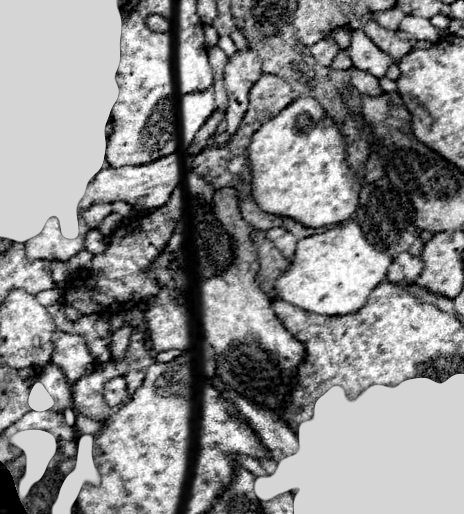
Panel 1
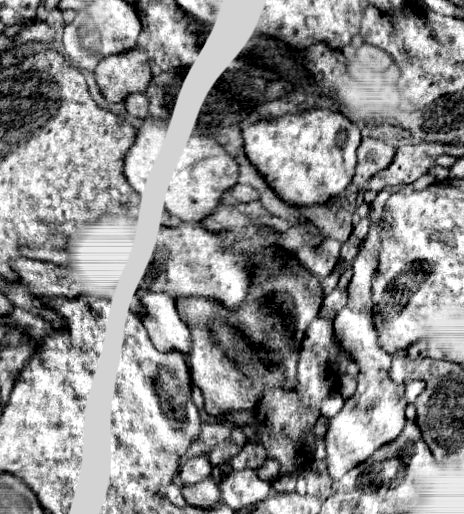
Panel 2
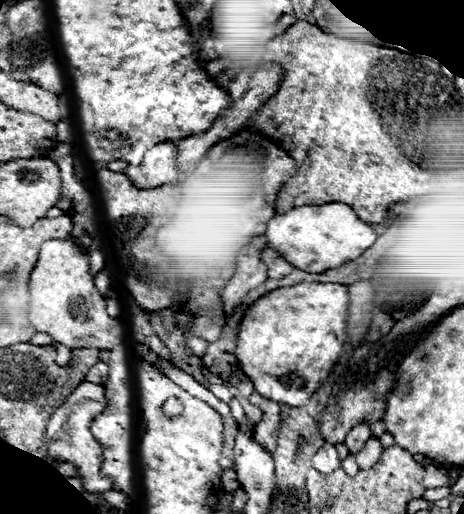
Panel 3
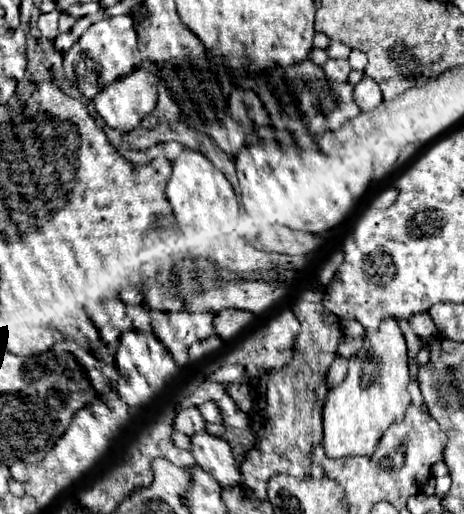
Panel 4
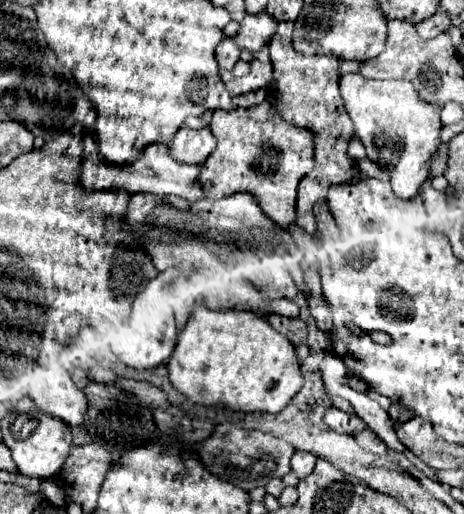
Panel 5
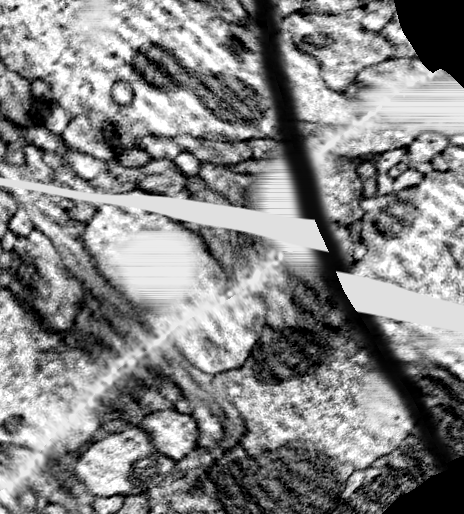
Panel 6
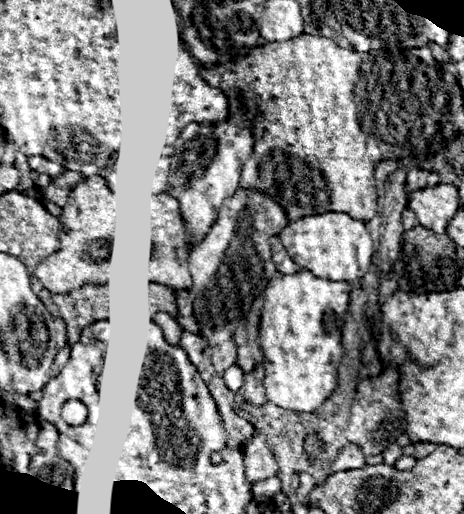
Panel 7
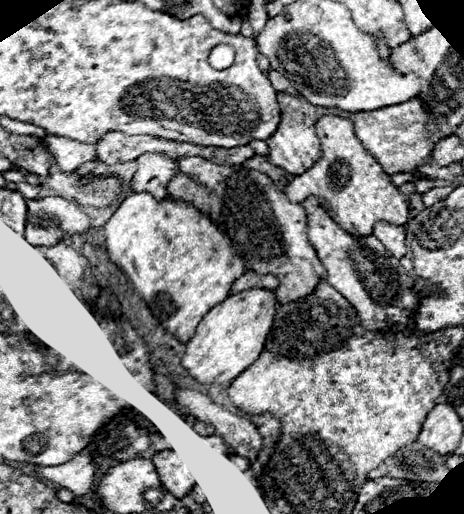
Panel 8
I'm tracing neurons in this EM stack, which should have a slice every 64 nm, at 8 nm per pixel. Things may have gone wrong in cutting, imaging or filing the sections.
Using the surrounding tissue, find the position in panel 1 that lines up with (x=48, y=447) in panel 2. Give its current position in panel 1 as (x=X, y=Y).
(x=157, y=513)

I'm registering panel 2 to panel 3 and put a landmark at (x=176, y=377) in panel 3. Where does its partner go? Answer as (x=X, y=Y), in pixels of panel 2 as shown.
(x=366, y=254)

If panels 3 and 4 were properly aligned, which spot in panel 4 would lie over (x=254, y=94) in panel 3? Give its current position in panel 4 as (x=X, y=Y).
(x=105, y=308)

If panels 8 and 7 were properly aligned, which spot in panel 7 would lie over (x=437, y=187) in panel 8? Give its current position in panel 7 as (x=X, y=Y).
(x=33, y=171)

